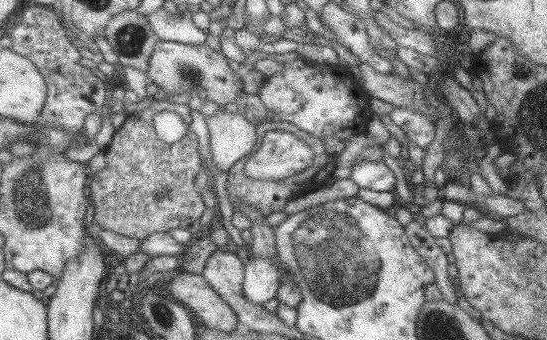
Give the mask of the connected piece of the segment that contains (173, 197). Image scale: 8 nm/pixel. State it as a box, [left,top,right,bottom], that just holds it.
[88,100,207,240]

